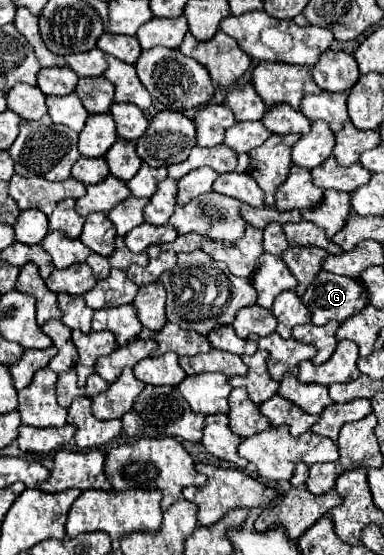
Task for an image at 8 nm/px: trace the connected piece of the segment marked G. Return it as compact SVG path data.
M320 270L302 302L312 312L312 324L322 326L330 320L344 322L350 314L362 310L368 304L368 294L360 280Z

